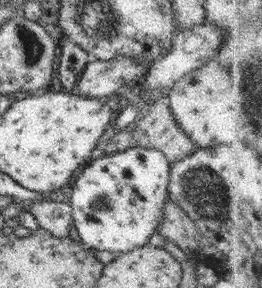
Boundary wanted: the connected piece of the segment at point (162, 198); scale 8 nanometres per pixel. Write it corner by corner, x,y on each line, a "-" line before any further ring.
133,145
133,147
129,149
121,150
114,154
103,153
101,157
89,160
81,169
79,169
79,172
75,177
73,177
73,180
71,181
71,195
69,195
67,199
72,222
81,239
81,243
87,248
92,248
94,251
107,251
116,253
116,255
135,250
136,248
144,246
144,244
147,245
147,239
149,239
153,233
157,232
158,225
160,225
160,221
162,220
165,202
168,200
167,186
170,166
171,163
165,159
165,156
160,153
160,151
139,147
137,145

